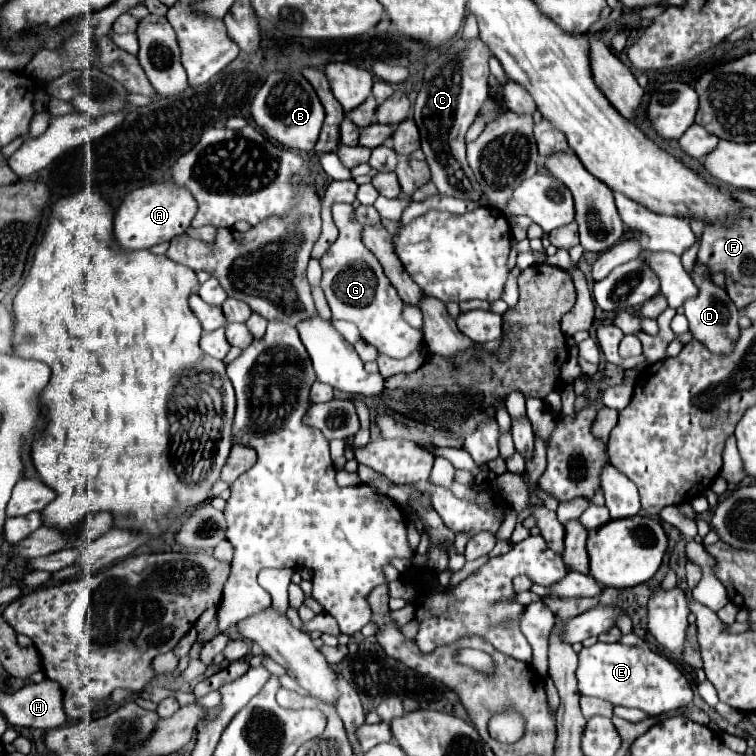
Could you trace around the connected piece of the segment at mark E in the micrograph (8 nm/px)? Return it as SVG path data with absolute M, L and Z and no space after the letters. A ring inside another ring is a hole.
M597 642L595 646L583 648L579 652L579 666L575 674L579 682L579 694L607 700L613 706L639 708L649 716L677 710L691 704L693 700L693 690L679 668L649 648L629 648L623 644Z

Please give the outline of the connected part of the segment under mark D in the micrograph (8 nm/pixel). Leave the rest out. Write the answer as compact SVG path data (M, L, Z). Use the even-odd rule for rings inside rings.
M695 260L691 278L697 284L699 292L697 292L697 296L685 300L683 314L689 320L689 330L691 330L693 338L699 340L699 342L703 342L705 346L709 346L709 350L715 350L715 354L723 354L723 352L729 352L733 348L733 338L737 338L737 334L739 334L739 326L737 326L739 312L733 306L733 300L729 298L727 290L723 290L721 286L717 286L711 280L711 276L713 276L711 270L703 262Z

